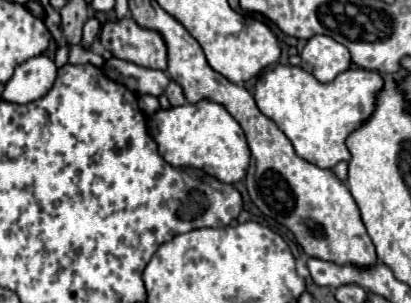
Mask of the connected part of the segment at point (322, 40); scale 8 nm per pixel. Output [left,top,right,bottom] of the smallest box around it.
[300,35,350,83]

